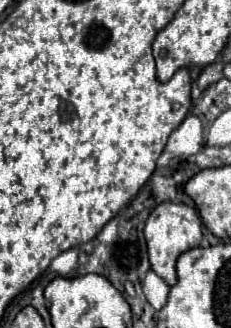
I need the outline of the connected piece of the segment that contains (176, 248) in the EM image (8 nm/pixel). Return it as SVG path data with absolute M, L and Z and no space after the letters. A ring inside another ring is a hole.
M160 203L148 217L146 227L144 227L144 235L146 235L146 243L148 243L148 257L150 257L150 265L152 271L158 273L168 285L174 285L176 279L176 259L192 249L200 245L202 239L202 221L200 215L196 213L194 207L184 205L184 203Z

